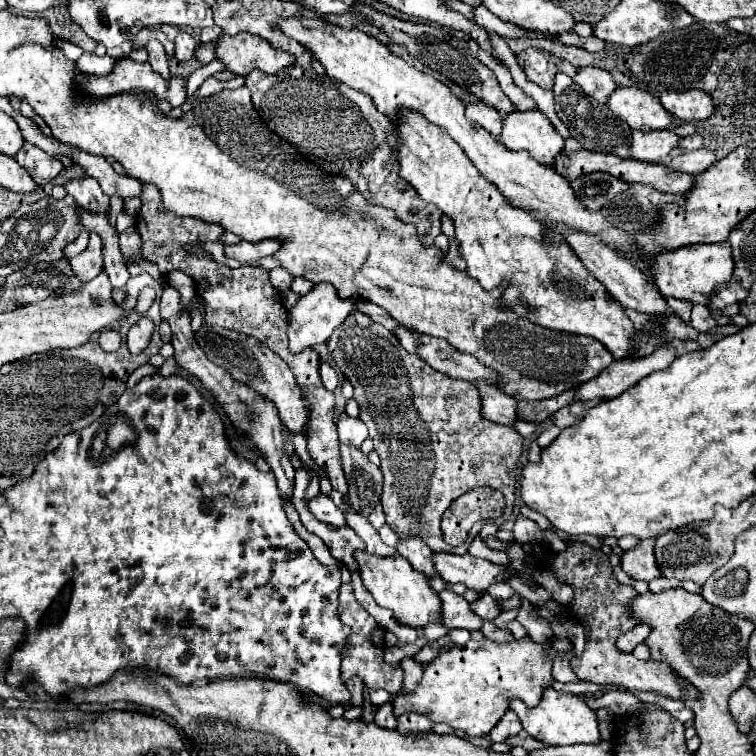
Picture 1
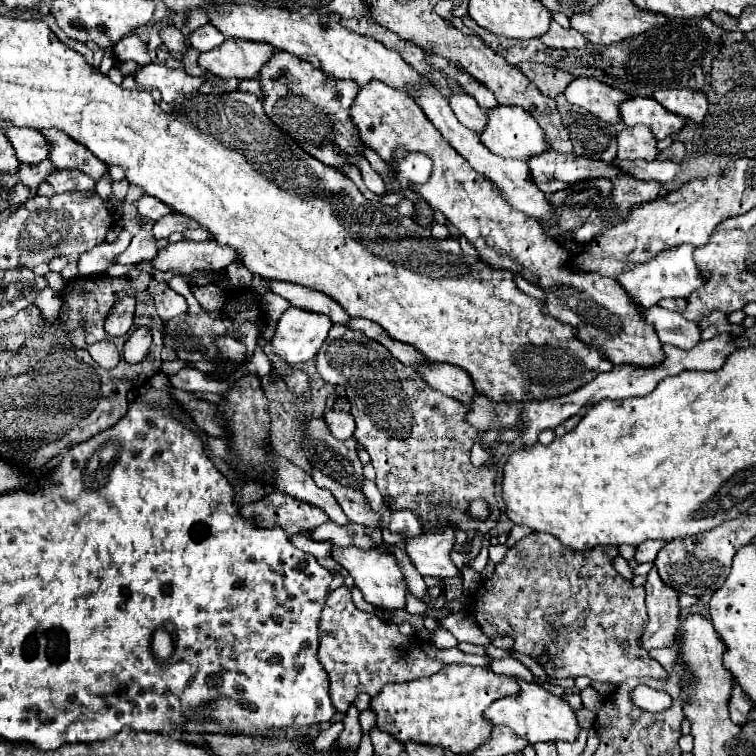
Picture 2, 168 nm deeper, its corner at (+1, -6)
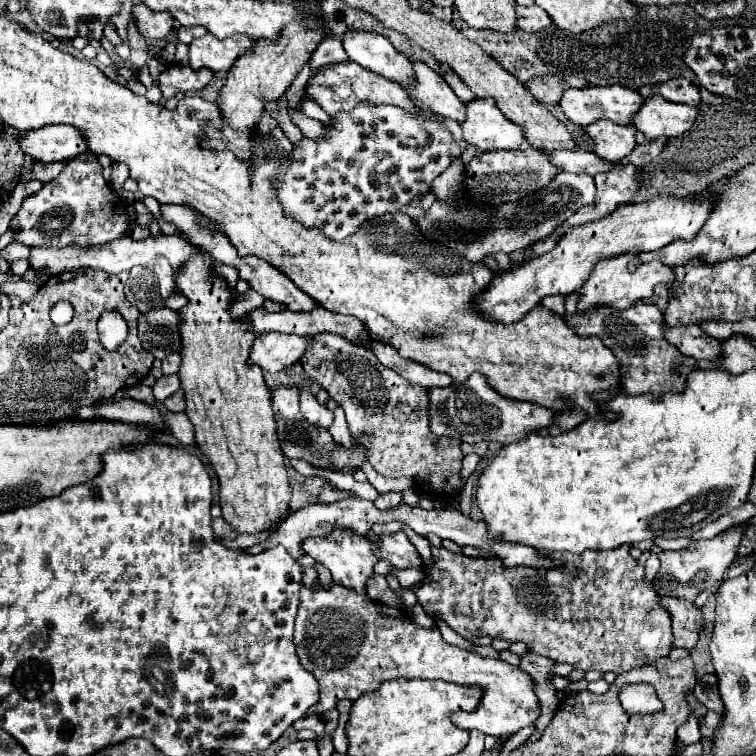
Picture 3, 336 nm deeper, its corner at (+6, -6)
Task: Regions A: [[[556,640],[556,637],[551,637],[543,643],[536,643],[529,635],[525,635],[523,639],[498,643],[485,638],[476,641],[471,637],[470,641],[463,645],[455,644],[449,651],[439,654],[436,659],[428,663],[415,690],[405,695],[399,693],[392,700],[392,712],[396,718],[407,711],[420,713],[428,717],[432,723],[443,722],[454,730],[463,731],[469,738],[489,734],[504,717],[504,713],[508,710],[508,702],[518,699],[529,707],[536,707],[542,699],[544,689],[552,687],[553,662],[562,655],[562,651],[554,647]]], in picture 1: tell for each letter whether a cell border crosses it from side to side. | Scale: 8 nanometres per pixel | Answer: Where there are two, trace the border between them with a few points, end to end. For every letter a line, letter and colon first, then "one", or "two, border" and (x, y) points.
A: one

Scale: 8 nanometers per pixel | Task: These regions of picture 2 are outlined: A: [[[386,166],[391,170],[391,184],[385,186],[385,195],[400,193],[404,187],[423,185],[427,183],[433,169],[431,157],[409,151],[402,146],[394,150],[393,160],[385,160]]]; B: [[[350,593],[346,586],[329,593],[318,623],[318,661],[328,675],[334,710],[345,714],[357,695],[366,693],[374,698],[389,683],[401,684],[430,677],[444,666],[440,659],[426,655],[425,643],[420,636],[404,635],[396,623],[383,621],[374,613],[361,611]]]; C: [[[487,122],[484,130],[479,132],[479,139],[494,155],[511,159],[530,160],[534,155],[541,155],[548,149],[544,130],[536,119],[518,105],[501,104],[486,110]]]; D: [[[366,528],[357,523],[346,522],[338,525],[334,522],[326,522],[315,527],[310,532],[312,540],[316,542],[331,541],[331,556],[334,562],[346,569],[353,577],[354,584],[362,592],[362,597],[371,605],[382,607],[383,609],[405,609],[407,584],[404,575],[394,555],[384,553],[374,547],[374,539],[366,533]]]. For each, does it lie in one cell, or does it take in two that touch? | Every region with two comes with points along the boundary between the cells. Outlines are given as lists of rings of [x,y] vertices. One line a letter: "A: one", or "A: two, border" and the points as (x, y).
A: one
B: one
C: one
D: two, border (332, 546), (353, 544), (360, 548), (370, 549)

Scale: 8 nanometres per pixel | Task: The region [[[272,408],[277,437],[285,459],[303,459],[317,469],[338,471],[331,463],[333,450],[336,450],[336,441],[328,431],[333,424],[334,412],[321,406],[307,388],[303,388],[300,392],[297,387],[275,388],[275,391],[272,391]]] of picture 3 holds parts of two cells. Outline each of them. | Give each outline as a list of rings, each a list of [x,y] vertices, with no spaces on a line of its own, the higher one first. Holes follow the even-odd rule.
[[[278,387],[272,391],[272,408],[276,422],[276,432],[285,459],[303,459],[325,471],[338,471],[332,467],[331,458],[336,450],[336,441],[328,430],[309,423],[300,410],[300,391],[297,387]]]
[[[307,388],[300,392],[300,410],[303,417],[314,426],[328,430],[333,424],[334,412],[321,406]]]

